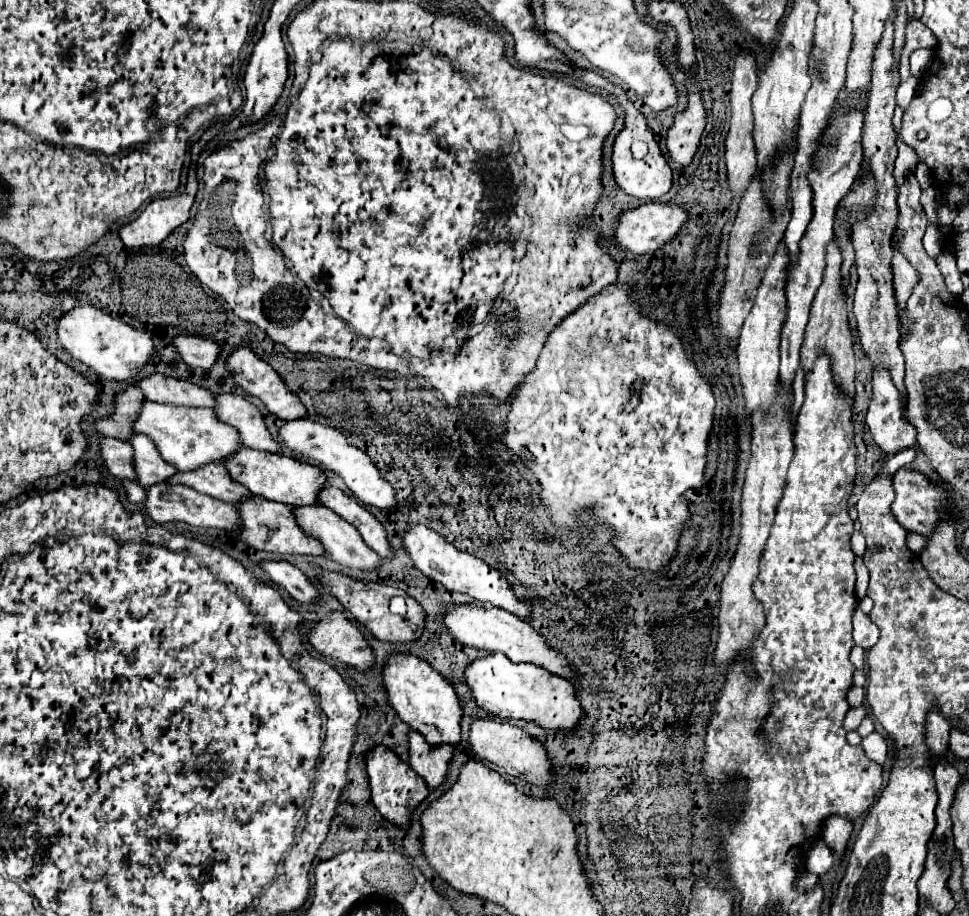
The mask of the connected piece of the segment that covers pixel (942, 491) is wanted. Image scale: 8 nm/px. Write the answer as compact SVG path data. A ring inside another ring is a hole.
M912 469L896 471L894 489L896 489L896 499L892 503L892 513L898 519L898 523L904 525L912 533L920 533L924 537L930 537L942 519L948 521L952 517L952 511L946 511L946 503L950 501L946 487L930 483L922 473L916 473Z

